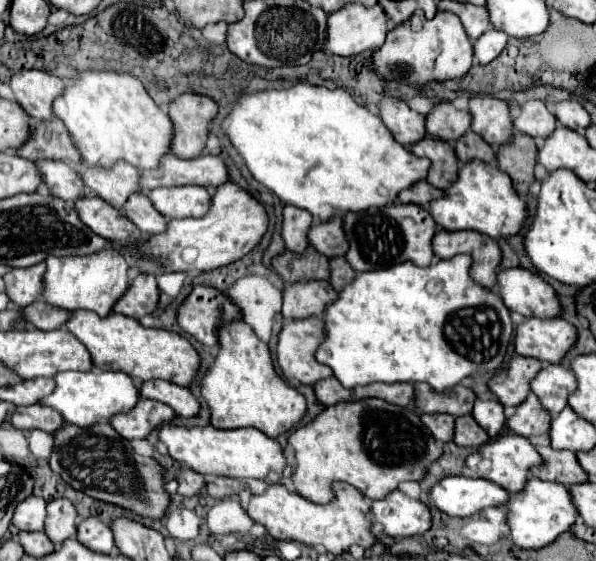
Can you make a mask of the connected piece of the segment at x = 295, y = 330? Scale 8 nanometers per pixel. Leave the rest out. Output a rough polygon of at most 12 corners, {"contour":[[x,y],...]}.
{"contour":[[318,316],[284,326],[278,364],[288,380],[332,376],[314,354],[324,342]]}

